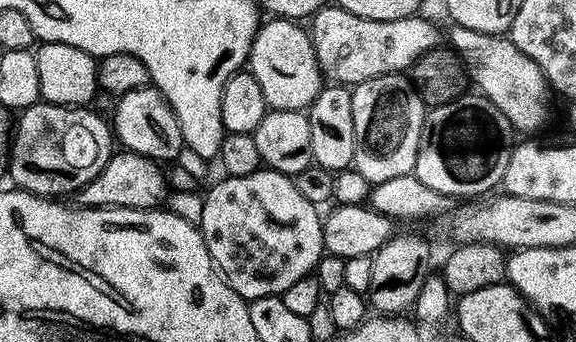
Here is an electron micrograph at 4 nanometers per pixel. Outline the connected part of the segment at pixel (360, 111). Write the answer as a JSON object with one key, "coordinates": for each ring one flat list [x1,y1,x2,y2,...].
{"coordinates":[[405,73,385,74,372,80,357,83,351,89,352,124,356,127,356,148,354,149,353,169,364,176,371,184,392,180,396,176,413,174,416,156,420,148,420,136,426,119,427,103,422,101,413,81]]}

